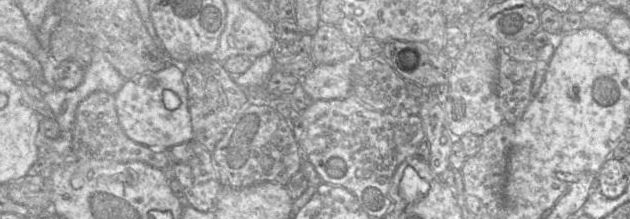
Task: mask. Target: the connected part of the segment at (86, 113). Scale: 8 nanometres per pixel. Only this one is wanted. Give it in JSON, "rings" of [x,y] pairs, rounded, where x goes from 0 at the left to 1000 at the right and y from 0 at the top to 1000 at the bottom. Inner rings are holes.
{"rings":[[[151,416],[125,470],[116,584],[114,689],[124,731],[176,731],[192,744],[224,735],[256,776],[267,831],[279,817],[270,685],[238,676],[208,639],[187,553],[183,434],[167,416]]]}

